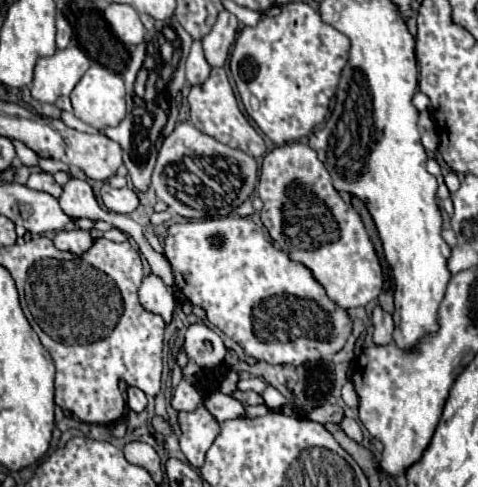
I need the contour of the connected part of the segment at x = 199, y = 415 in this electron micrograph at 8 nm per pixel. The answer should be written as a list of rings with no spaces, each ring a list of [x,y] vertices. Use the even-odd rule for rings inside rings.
[[[203,401],[197,405],[195,411],[179,411],[177,419],[179,419],[179,427],[181,427],[181,437],[179,437],[181,449],[187,457],[187,461],[199,469],[205,461],[207,449],[219,435],[221,427],[215,421],[215,417],[211,417],[211,413],[203,405]]]

